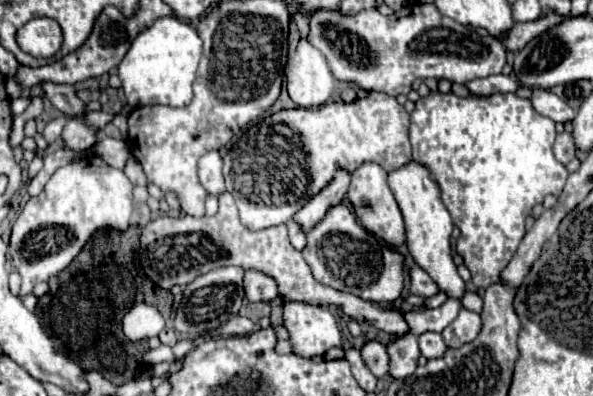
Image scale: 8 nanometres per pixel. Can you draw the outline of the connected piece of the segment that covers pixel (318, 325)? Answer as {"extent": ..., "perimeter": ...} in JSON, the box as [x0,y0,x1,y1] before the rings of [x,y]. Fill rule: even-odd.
{"extent":[284,301,342,357],"perimeter":[[[288,301],[284,305],[284,327],[290,333],[294,353],[300,357],[324,355],[332,347],[342,347],[342,333],[328,307]]]}

